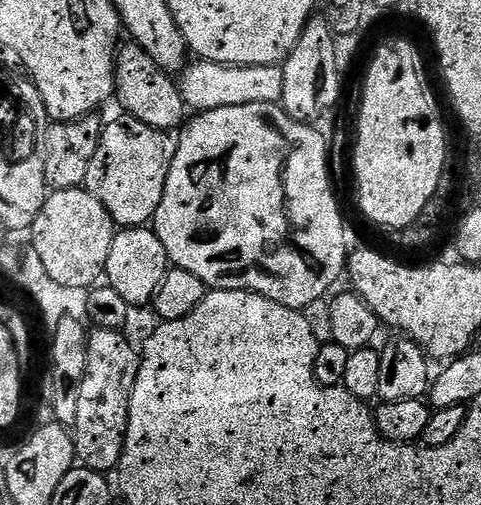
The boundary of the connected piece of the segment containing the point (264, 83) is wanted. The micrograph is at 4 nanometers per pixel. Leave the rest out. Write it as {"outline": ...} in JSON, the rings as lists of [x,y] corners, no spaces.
{"outline":[[[195,60],[182,71],[178,84],[187,107],[192,111],[202,112],[213,108],[233,108],[237,104],[282,103],[282,76],[279,66],[222,66],[216,62]]]}

